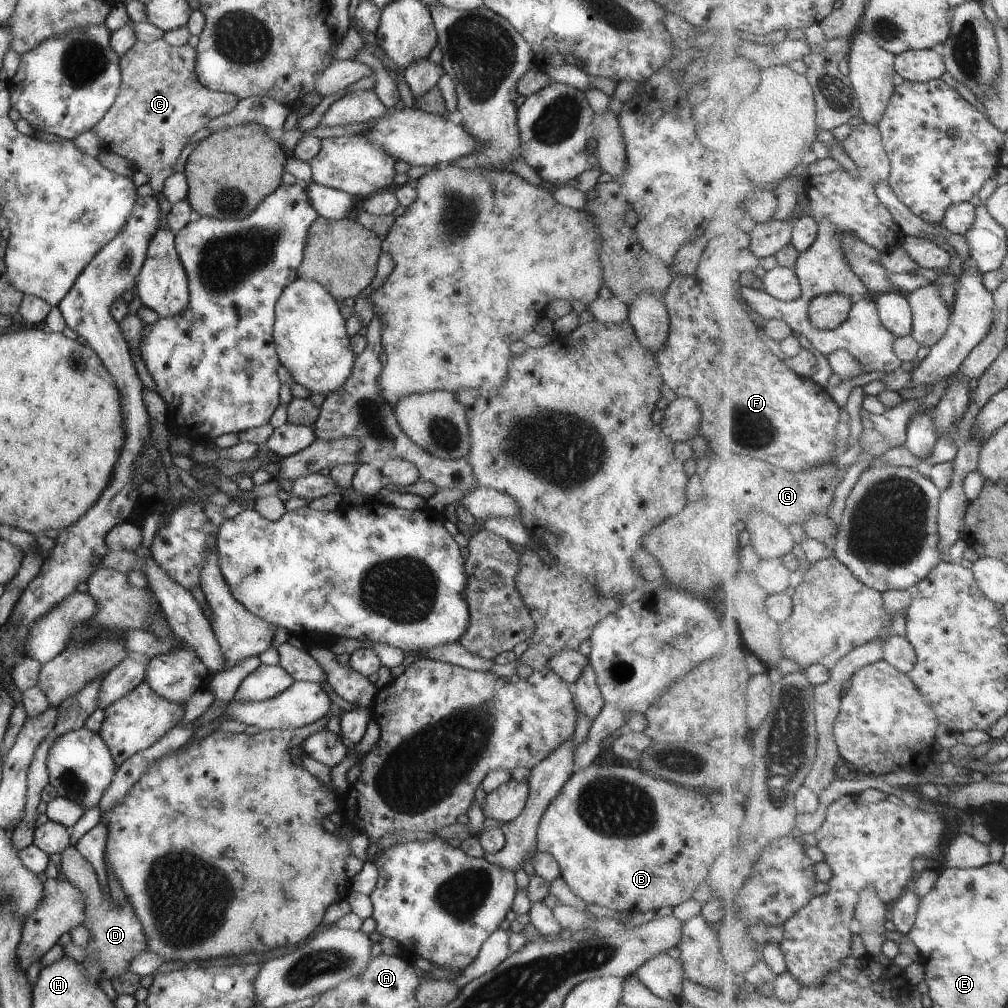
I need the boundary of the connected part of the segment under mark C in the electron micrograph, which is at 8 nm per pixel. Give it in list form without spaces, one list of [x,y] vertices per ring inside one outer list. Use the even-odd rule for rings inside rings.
[[[162,38],[150,43],[136,40],[118,58],[120,83],[115,100],[90,130],[97,136],[101,149],[133,162],[136,170],[145,174],[146,182],[151,188],[150,193],[155,199],[156,194],[162,190],[164,180],[174,173],[173,164],[186,146],[188,138],[212,118],[231,112],[238,101],[234,94],[212,91],[201,86],[196,77],[195,61],[195,49],[187,45],[174,47]]]

